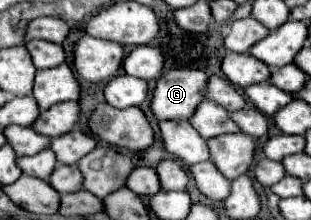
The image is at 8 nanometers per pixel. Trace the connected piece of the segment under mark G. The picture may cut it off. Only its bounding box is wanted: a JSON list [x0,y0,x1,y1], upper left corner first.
[152,69,208,121]

